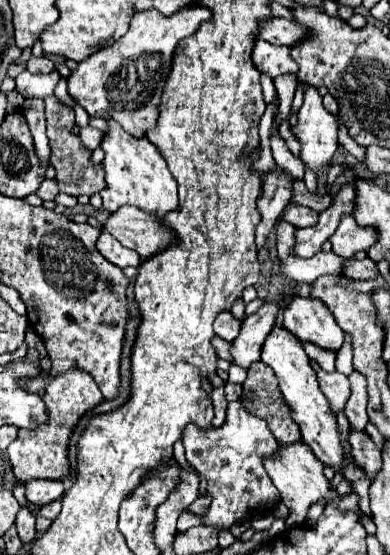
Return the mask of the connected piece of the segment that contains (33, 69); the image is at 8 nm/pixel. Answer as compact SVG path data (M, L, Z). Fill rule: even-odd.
M43 56L41 58L31 58L27 62L27 70L31 74L49 74L49 72L53 72L53 62L43 58Z

